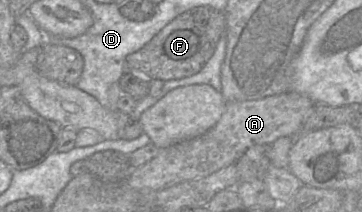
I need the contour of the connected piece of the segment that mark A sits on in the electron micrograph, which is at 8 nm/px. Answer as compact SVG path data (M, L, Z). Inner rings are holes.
M292 91L262 99L228 102L221 119L213 128L201 136L160 148L158 154L152 160L141 167L135 168L129 182L135 181L138 187L156 191L209 176L236 163L245 151L254 145L271 145L280 137L299 135L302 126L311 116L315 106L316 104L307 96Z

